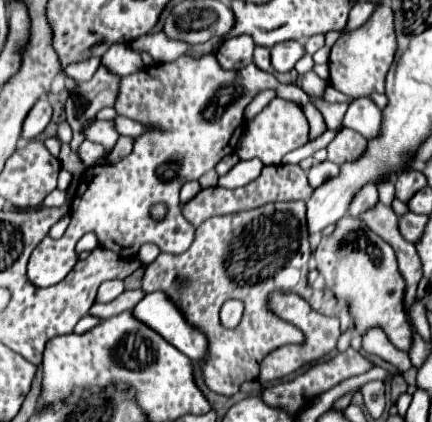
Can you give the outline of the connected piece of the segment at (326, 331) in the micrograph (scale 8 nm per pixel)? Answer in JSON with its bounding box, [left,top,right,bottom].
[260,291,340,381]

